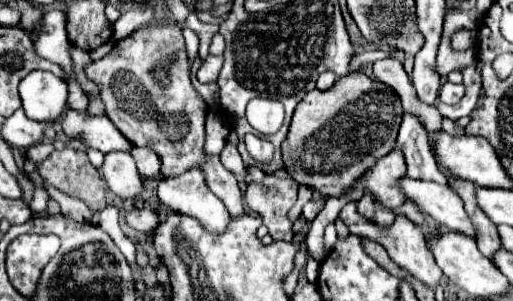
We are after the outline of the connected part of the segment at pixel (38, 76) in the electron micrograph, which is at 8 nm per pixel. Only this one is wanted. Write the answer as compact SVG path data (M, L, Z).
M34 70L20 82L22 108L30 120L54 122L66 108L66 82L50 72Z

